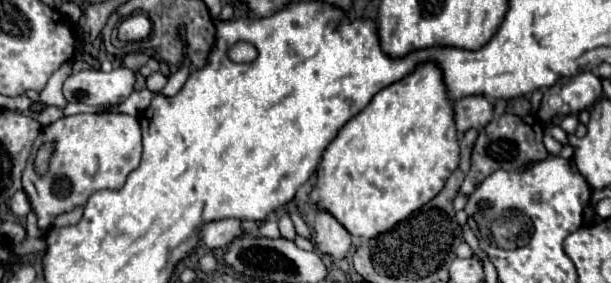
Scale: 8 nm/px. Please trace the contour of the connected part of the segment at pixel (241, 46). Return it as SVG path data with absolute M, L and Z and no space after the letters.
M238 42L236 46L230 48L230 58L234 62L250 62L250 60L254 60L254 56L258 56L256 48L248 42Z

